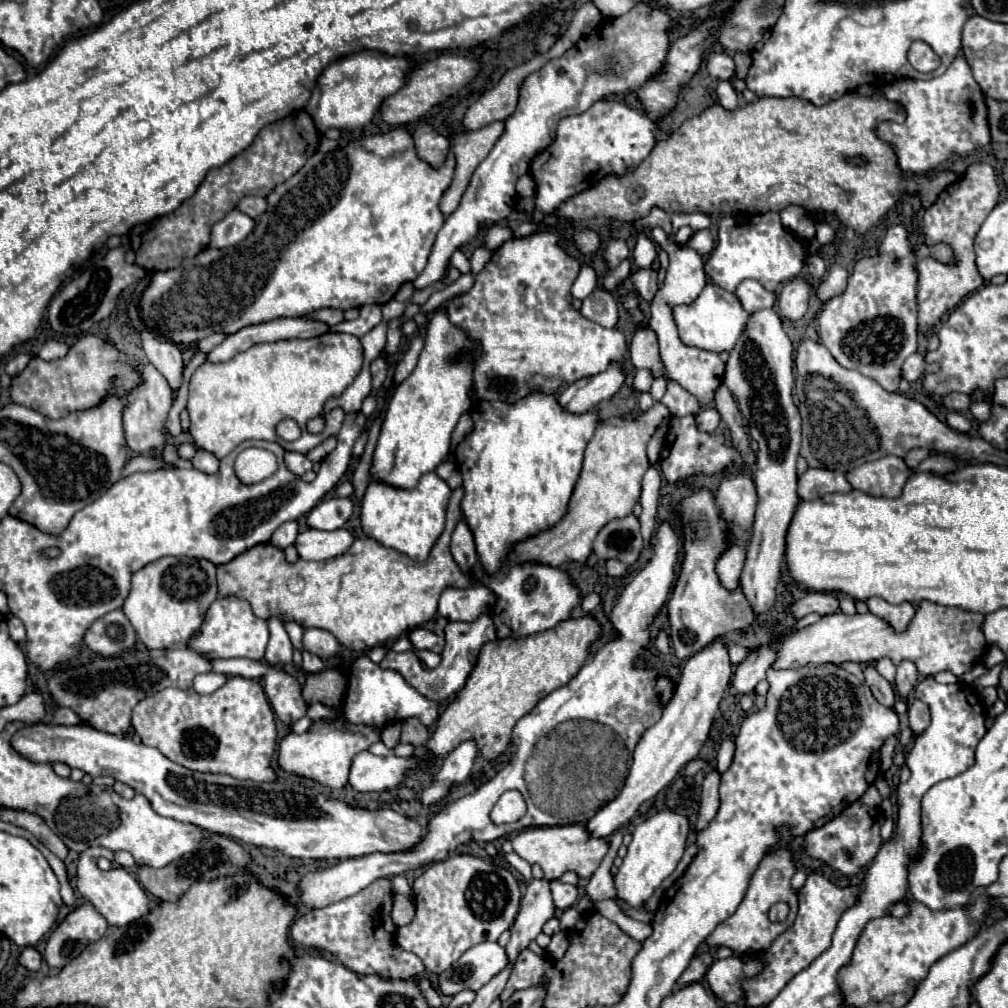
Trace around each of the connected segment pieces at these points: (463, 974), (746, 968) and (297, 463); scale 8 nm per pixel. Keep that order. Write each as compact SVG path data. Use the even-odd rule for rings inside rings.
M484 941L470 947L448 971L438 975L438 989L442 995L454 997L462 989L478 991L498 971L506 967L506 951L498 943Z
M734 955L728 959L718 959L706 973L706 979L716 993L718 999L726 1003L734 1003L742 997L742 979L754 977L762 971L760 961L744 961L742 957Z
M286 453L284 463L286 463L286 467L288 467L294 475L298 475L298 477L312 469L312 463L310 463L310 461L306 459L306 455L302 455L302 453Z

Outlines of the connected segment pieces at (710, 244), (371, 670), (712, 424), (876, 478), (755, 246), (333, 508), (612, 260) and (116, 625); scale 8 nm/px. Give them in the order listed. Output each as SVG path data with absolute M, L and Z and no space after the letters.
M710 229L696 231L696 233L694 233L686 243L684 243L684 247L694 249L698 255L708 255L708 253L714 249L714 239L712 239Z
M360 655L350 665L350 677L348 677L348 691L344 699L342 715L346 721L354 725L368 725L382 729L390 723L404 721L410 717L420 719L426 727L434 725L438 719L438 705L420 695L412 685L406 683L406 679L392 669L382 669L374 661L368 659L368 655Z
M714 407L702 409L702 411L696 415L696 423L698 423L698 429L700 429L700 431L706 431L706 433L716 431L716 429L718 429L718 425L720 425L718 411L716 411Z
M882 457L846 473L848 483L876 497L898 497L908 477L908 467L900 457Z
M778 213L724 217L718 227L718 247L712 251L704 269L710 281L722 289L736 291L744 279L756 279L768 291L774 291L780 283L790 281L802 273L806 261L804 245L798 241L798 237L782 227Z
M324 499L320 501L306 517L306 523L310 529L324 529L334 531L340 529L348 517L352 515L354 503L352 499Z
M614 239L608 243L608 247L604 251L604 259L606 259L608 267L618 267L626 257L630 257L630 249L622 239Z
M116 609L94 621L86 631L84 645L102 657L114 657L136 645L136 631L122 609Z

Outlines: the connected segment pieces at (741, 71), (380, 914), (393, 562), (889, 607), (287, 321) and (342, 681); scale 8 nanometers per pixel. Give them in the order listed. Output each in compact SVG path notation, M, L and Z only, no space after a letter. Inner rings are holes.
M736 53L734 63L736 63L736 79L744 79L748 69L750 69L750 55L748 53Z
M378 879L360 893L346 897L334 905L306 911L290 927L290 937L306 949L332 953L344 967L360 975L378 975L386 979L408 979L424 973L424 963L418 955L404 951L396 943L396 925L390 919L392 911L392 881Z
M452 503L450 513L448 513L446 529L440 535L440 539L436 541L434 549L430 551L430 557L422 563L412 561L410 557L406 557L404 553L398 553L396 549L386 549L384 545L378 545L378 541L374 541L370 537L356 539L352 543L352 547L340 557L332 557L332 559L326 559L326 561L298 559L296 563L286 561L284 549L274 547L272 543L264 543L264 545L256 545L256 547L248 549L246 553L240 553L238 557L234 557L234 561L228 561L226 565L218 567L218 591L220 591L222 597L236 595L240 599L246 599L256 617L262 617L262 619L276 617L282 623L296 621L304 629L308 629L308 627L326 629L344 647L354 649L358 653L364 653L366 649L386 645L388 641L394 641L400 635L404 635L406 629L418 627L418 625L426 623L428 619L432 619L432 615L436 613L438 597L440 597L440 593L446 585L454 585L454 587L474 585L472 579L468 579L458 569L458 565L454 563L454 559L450 555L448 545L450 545L450 523L454 523L454 507L456 505ZM294 579L302 581L302 589L298 593L294 593L288 587Z
M870 597L866 601L866 605L874 615L886 619L896 631L904 631L916 613L912 603L908 603L908 601L904 601L900 605L892 605L892 603L884 601L882 597Z
M280 317L258 325L248 325L238 333L228 335L214 351L208 353L208 361L228 361L240 351L250 349L256 343L296 339L296 337L318 337L326 333L326 323L304 319L304 317Z
M336 667L308 675L304 685L304 701L308 705L318 703L318 691L320 691L320 703L340 707L346 691L346 675Z

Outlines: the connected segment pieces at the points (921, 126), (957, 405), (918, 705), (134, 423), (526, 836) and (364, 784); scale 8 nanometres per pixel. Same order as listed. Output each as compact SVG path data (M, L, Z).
M958 53L944 75L928 81L894 81L884 87L884 95L904 107L906 121L902 125L880 123L876 131L896 149L898 165L906 173L928 173L954 155L966 155L972 149L990 143L984 93L974 81L970 65L962 53Z
M948 393L943 397L943 405L948 409L956 409L956 411L966 411L968 405L972 403L968 395L964 393Z
M912 699L908 705L908 715L910 715L910 729L918 735L930 725L930 709L926 703L920 699Z
M154 365L142 367L142 379L144 385L134 389L134 393L128 395L128 403L124 409L124 433L126 443L130 451L134 453L152 453L162 451L166 443L166 417L172 407L172 389L166 385L166 379L154 369Z
M554 825L554 827L528 827L512 835L514 853L530 865L538 863L546 881L554 881L566 871L574 871L582 879L590 879L600 861L608 853L608 841L592 837L586 825Z
M362 751L352 759L348 783L356 791L386 791L402 781L406 769L416 765L416 759L396 755L378 757L370 751Z

